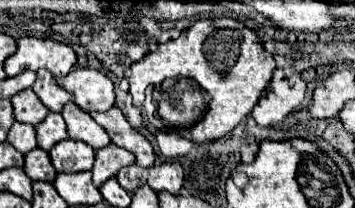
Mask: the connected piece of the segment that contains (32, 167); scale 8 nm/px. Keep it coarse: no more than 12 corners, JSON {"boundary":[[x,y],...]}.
{"boundary":[[41,148],[25,154],[31,180],[53,182],[57,176],[49,154]]}

